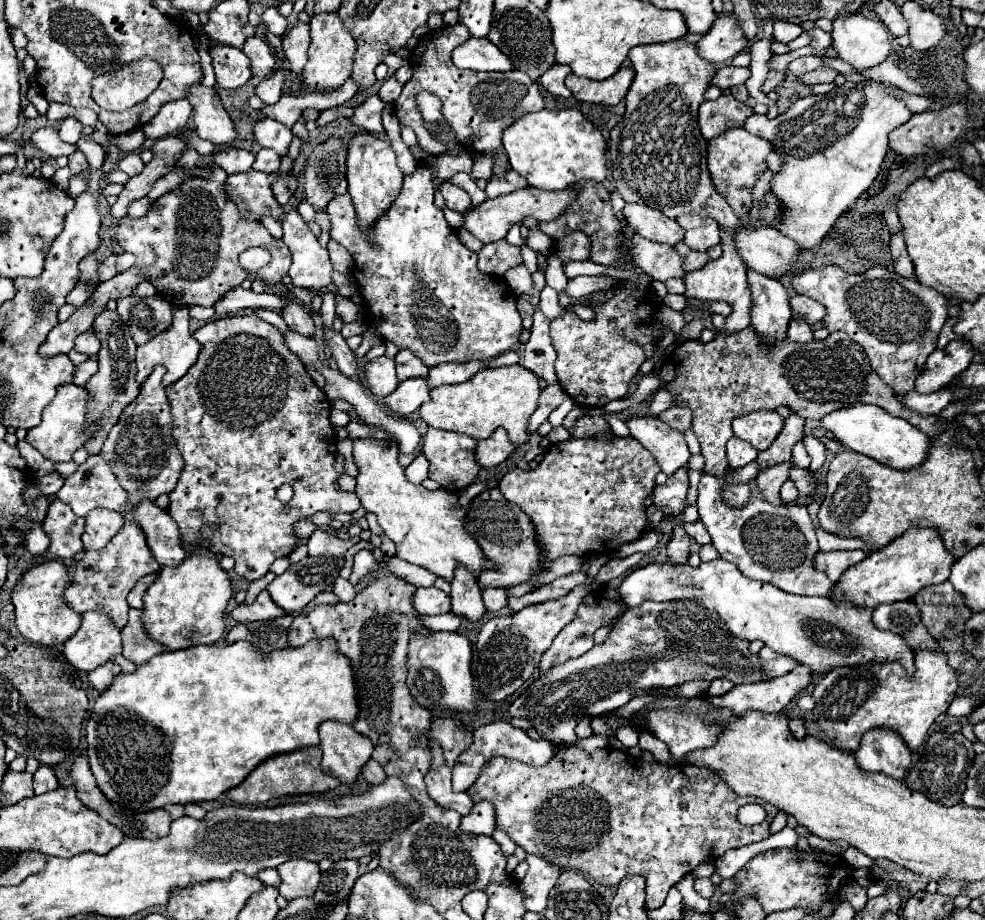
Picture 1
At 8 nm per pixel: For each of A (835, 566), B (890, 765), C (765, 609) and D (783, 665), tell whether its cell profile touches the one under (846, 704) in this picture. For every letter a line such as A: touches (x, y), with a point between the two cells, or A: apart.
A: apart
B: touches (885, 727)
C: touches (880, 662)
D: apart

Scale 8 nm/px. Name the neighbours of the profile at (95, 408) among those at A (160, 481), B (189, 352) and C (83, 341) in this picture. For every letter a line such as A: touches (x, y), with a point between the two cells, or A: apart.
A: touches (119, 418)
B: touches (134, 366)
C: touches (97, 339)

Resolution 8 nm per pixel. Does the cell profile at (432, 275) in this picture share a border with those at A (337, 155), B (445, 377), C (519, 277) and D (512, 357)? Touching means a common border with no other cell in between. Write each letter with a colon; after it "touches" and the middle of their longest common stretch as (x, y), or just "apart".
A: touches (333, 196)
B: touches (459, 361)
C: touches (509, 287)
D: touches (502, 353)

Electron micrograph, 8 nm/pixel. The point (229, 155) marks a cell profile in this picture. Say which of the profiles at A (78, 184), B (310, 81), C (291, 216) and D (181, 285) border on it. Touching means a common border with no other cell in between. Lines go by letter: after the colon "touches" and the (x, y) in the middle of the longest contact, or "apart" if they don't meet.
A: apart
B: apart
C: apart
D: touches (219, 167)

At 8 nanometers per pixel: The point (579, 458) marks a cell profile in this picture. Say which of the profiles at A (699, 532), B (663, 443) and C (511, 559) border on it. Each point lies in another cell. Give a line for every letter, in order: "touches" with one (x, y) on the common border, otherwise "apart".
A: apart
B: touches (648, 450)
C: touches (531, 525)

